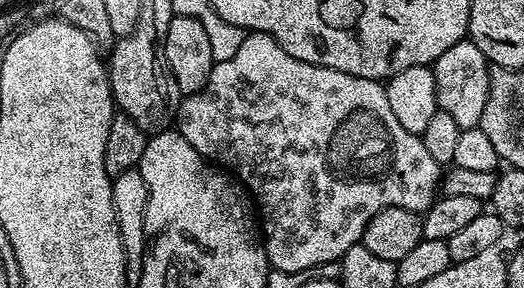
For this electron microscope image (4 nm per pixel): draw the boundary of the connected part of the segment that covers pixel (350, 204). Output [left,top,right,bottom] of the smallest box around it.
[176,31,440,271]

